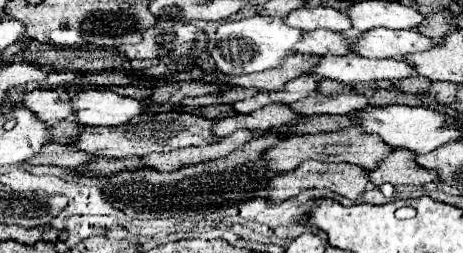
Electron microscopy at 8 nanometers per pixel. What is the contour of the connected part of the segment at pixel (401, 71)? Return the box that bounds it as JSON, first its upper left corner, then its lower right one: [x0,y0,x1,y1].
[313,53,417,85]

